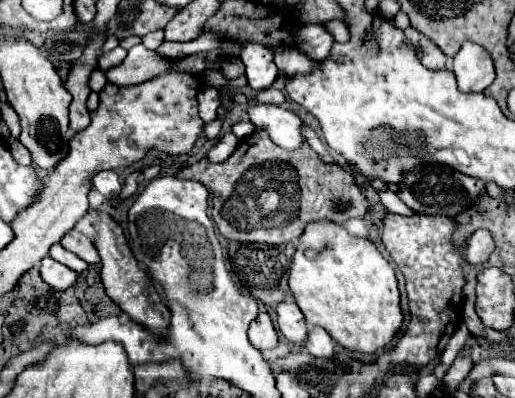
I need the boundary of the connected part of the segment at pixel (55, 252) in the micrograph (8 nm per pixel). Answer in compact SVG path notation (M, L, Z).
M54 244L52 248L50 248L50 256L54 258L54 260L58 260L60 264L64 264L64 266L68 266L68 268L72 268L74 272L84 272L86 268L88 268L88 264L84 264L82 262L82 258L78 258L76 254L72 254L72 252L68 252L66 248L62 248L60 244Z

